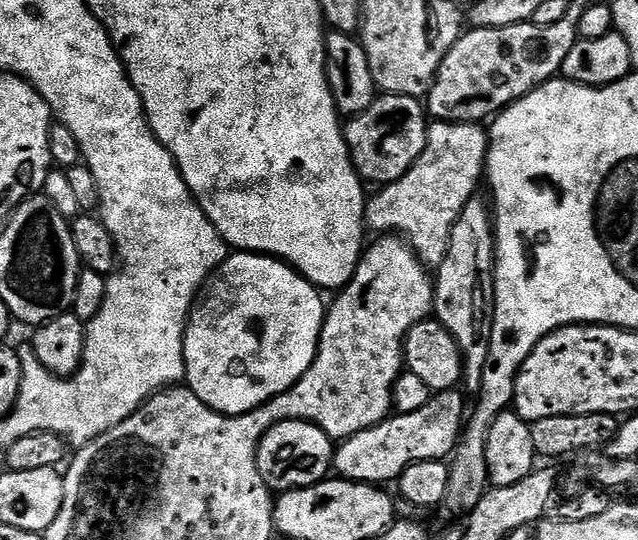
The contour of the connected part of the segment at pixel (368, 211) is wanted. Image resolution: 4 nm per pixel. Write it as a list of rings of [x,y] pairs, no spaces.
[[[437,121],[430,126],[429,136],[427,137],[427,145],[423,149],[423,153],[419,157],[419,161],[415,161],[415,165],[411,165],[411,169],[403,177],[399,177],[397,183],[387,183],[380,188],[381,191],[377,196],[368,200],[365,209],[365,222],[370,232],[376,233],[392,233],[405,240],[414,251],[417,252],[418,259],[430,268],[436,269],[443,261],[443,257],[447,257],[447,249],[451,245],[451,229],[455,225],[455,221],[459,221],[459,213],[463,213],[463,209],[467,205],[467,201],[471,201],[478,194],[477,186],[482,186],[483,176],[485,175],[485,158],[489,156],[489,136],[484,126],[475,123],[450,123],[448,121]]]

